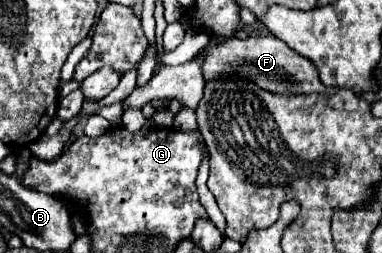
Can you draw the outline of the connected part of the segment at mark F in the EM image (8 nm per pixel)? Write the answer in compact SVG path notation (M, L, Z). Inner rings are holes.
M273 35L247 37L243 41L237 37L231 37L231 39L209 45L207 49L199 53L199 57L203 59L201 71L203 71L205 83L215 81L217 77L223 77L223 75L233 75L233 77L249 79L251 83L257 83L261 89L283 95L283 97L301 95L301 93L303 95L311 95L311 93L331 95L337 91L337 87L327 87L321 83L317 67L307 57L301 57L299 53L289 49L281 39Z

